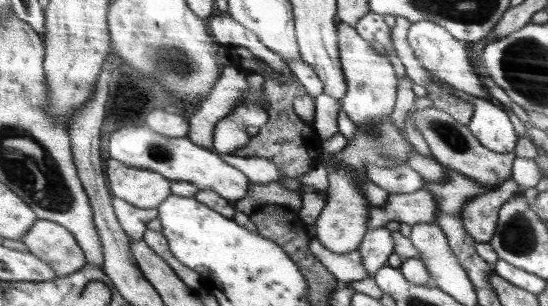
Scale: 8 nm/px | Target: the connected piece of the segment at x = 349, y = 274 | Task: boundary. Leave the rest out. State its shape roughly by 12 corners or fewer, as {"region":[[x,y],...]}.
{"region":[[312,238],[311,252],[338,281],[369,279],[359,249],[326,250]]}

